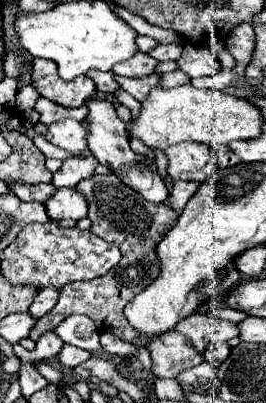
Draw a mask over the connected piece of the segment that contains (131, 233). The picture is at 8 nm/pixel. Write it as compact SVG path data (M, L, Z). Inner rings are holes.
M113 173L93 175L85 181L81 181L77 185L77 189L83 191L83 195L87 195L89 219L93 221L91 233L95 233L103 241L115 243L121 249L123 257L121 257L119 265L113 267L113 271L109 271L109 275L105 275L101 279L93 279L93 281L69 283L69 287L63 287L53 311L49 315L45 315L45 319L39 319L33 325L29 337L33 341L37 341L43 333L55 329L65 317L69 317L71 313L79 313L79 315L87 315L97 325L99 331L109 331L123 341L135 341L135 339L139 339L139 333L129 325L123 309L139 291L143 291L147 285L151 285L157 279L157 275L161 273L161 265L159 265L159 257L157 257L155 249L157 249L159 241L165 237L165 233L177 223L179 215L165 203L153 205L153 203L141 199L141 195L137 195L133 189L125 187L121 183L121 179Z

